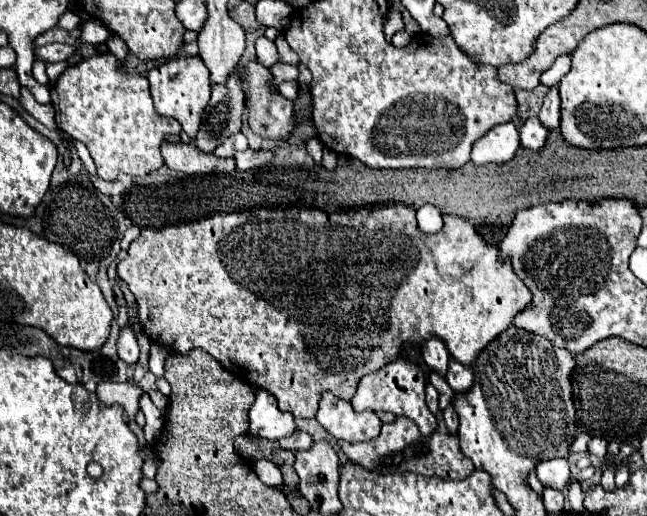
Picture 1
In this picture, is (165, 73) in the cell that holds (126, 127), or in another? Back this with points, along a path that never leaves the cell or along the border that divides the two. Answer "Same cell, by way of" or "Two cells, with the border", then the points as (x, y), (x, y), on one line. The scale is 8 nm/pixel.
Two cells, with the border (146, 74), (156, 110), (164, 116), (178, 120), (183, 131)

